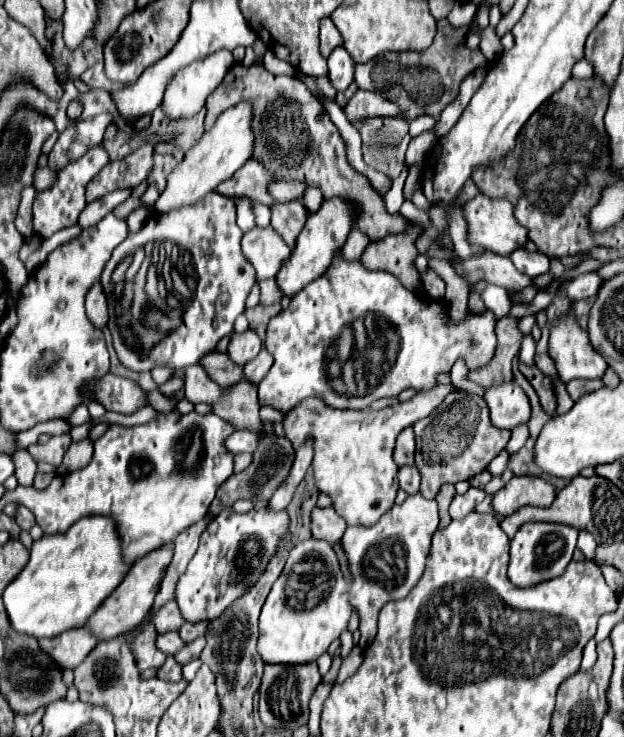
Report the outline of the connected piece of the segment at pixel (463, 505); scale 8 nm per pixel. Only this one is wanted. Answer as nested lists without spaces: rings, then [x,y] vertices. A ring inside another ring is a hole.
[[[469,488],[465,494],[457,494],[449,506],[449,514],[453,520],[459,520],[475,510],[475,506],[485,498],[487,494],[481,488]]]

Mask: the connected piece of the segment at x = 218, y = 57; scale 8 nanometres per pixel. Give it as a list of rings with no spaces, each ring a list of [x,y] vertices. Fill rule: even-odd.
[[[219,50],[203,60],[197,60],[195,64],[183,68],[167,86],[165,90],[165,98],[163,98],[163,110],[169,118],[173,120],[181,120],[181,118],[189,118],[195,116],[203,106],[207,96],[217,88],[217,84],[223,80],[223,76],[229,72],[229,68],[233,66],[233,52],[231,50]]]

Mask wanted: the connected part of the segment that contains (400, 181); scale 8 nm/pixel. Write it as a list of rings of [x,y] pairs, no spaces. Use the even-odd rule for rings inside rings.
[[[409,164],[403,166],[403,172],[393,180],[391,190],[389,190],[383,197],[385,200],[385,207],[390,214],[397,213],[404,203],[403,187],[407,172],[409,172]]]

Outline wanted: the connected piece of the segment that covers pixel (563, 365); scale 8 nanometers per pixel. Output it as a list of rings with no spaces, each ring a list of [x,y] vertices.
[[[571,312],[551,328],[549,356],[555,360],[563,382],[573,378],[603,378],[607,370],[607,362],[591,348],[587,332],[577,326]]]

